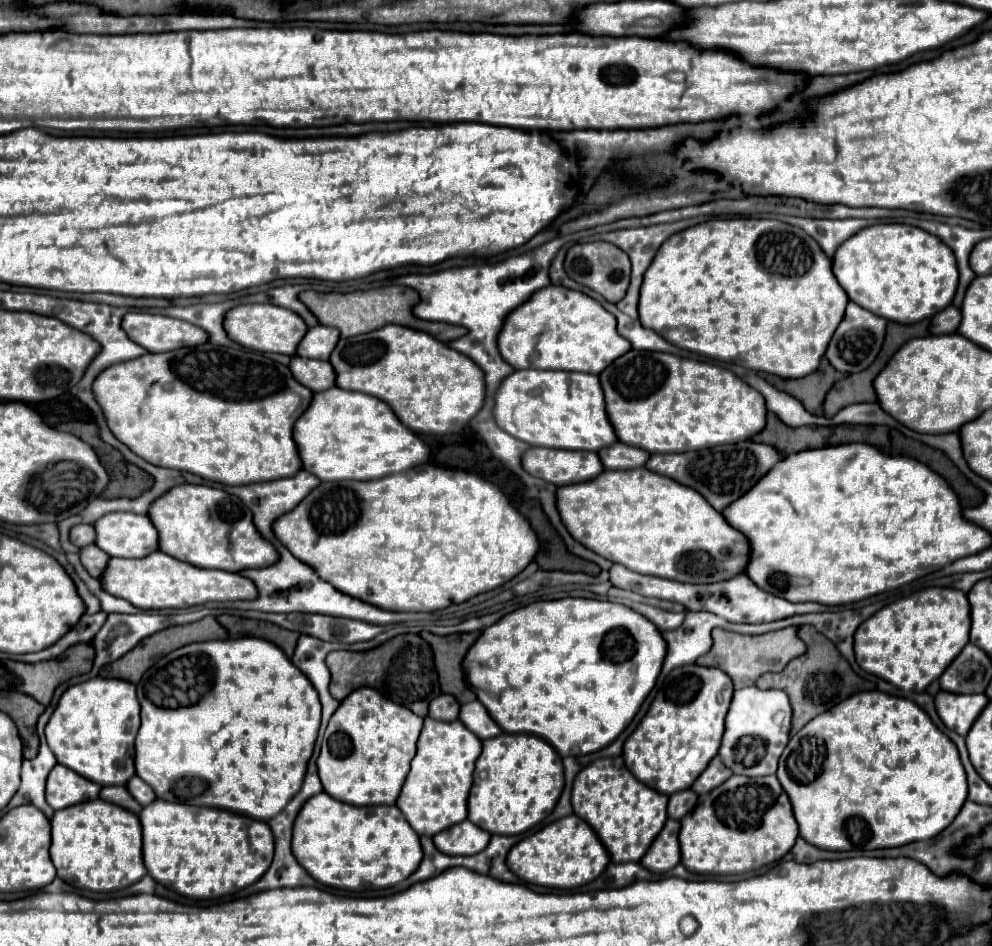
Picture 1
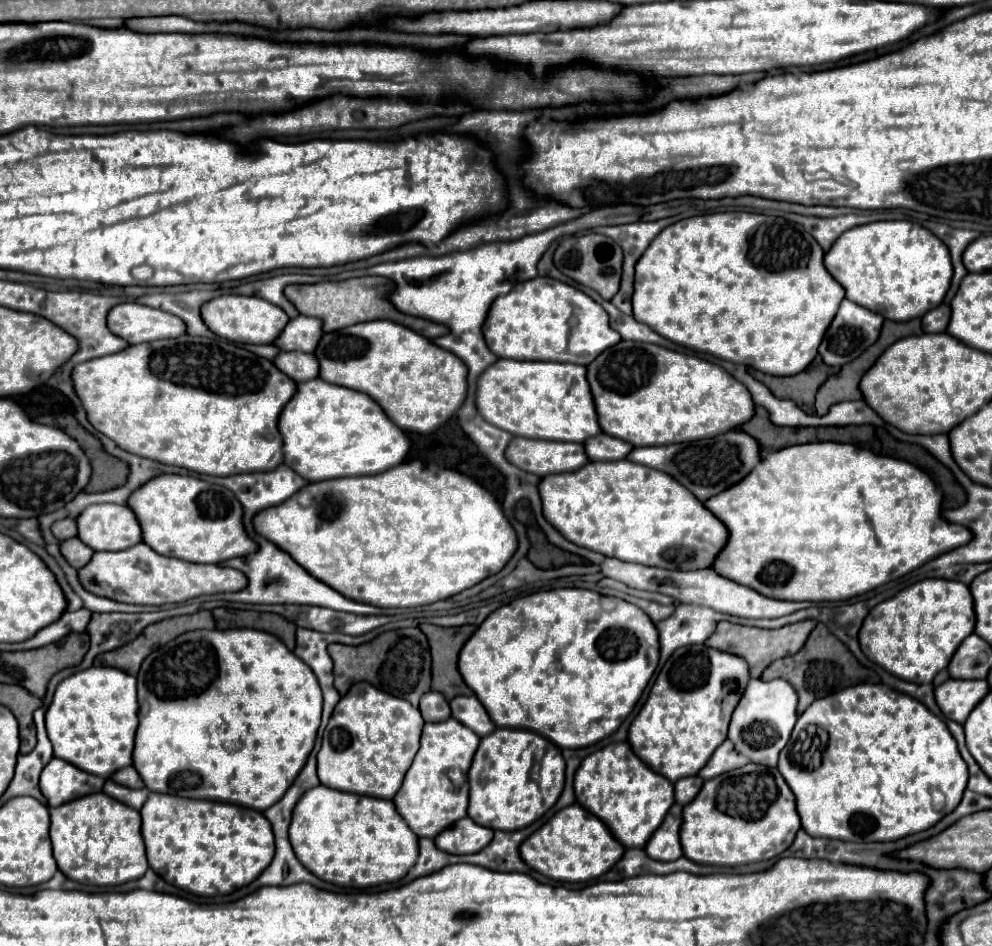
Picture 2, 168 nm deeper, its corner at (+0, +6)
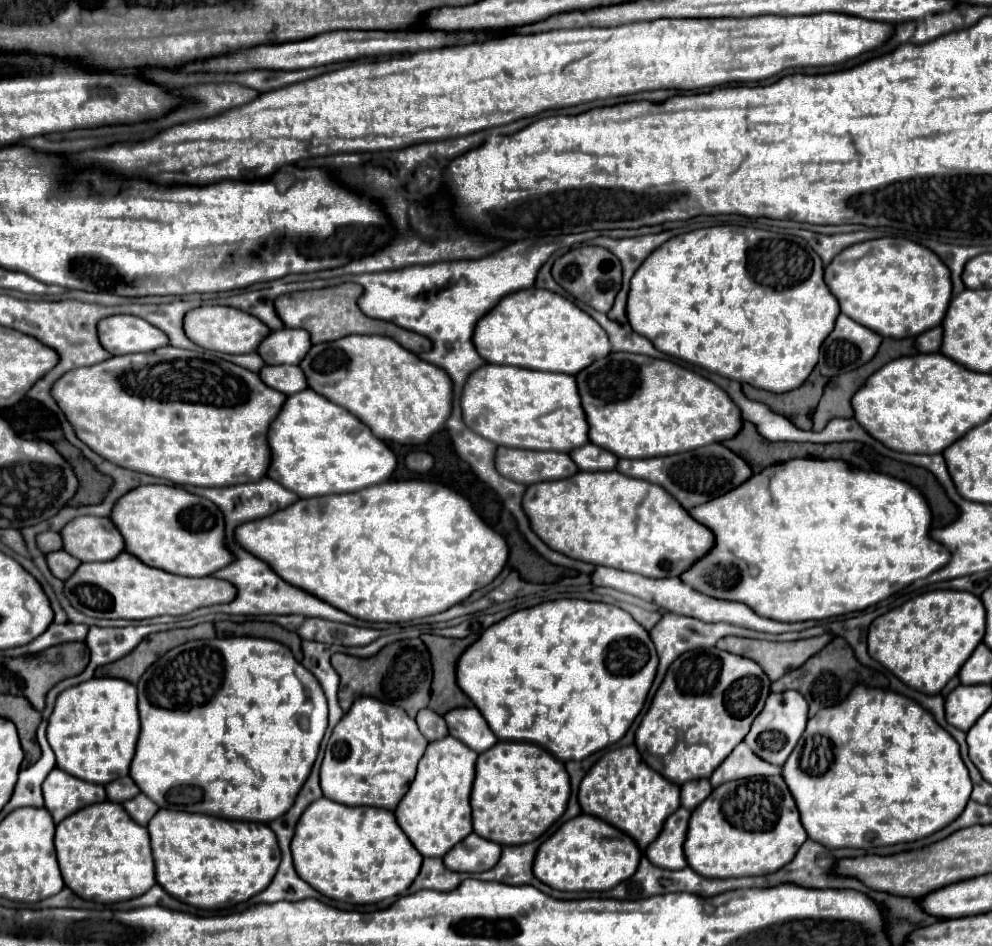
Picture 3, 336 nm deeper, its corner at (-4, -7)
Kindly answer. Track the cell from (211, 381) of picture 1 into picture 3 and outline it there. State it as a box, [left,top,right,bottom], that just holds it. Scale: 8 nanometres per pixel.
[52,346,286,486]

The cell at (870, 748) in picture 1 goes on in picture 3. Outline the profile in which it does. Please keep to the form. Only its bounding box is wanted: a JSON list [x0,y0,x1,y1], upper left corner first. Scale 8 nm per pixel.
[782,686,972,850]

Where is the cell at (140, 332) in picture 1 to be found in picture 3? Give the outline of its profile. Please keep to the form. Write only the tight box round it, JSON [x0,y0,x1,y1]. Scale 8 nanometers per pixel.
[98,316,168,356]

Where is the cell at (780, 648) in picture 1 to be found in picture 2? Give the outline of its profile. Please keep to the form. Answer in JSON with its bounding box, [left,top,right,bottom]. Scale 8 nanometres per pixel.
[706,621,818,677]

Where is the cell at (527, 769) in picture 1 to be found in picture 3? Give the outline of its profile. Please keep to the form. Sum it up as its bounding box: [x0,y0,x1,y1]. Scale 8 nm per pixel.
[470,742,570,844]

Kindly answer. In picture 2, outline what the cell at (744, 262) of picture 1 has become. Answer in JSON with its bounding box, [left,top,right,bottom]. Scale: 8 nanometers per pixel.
[632,211,844,377]

